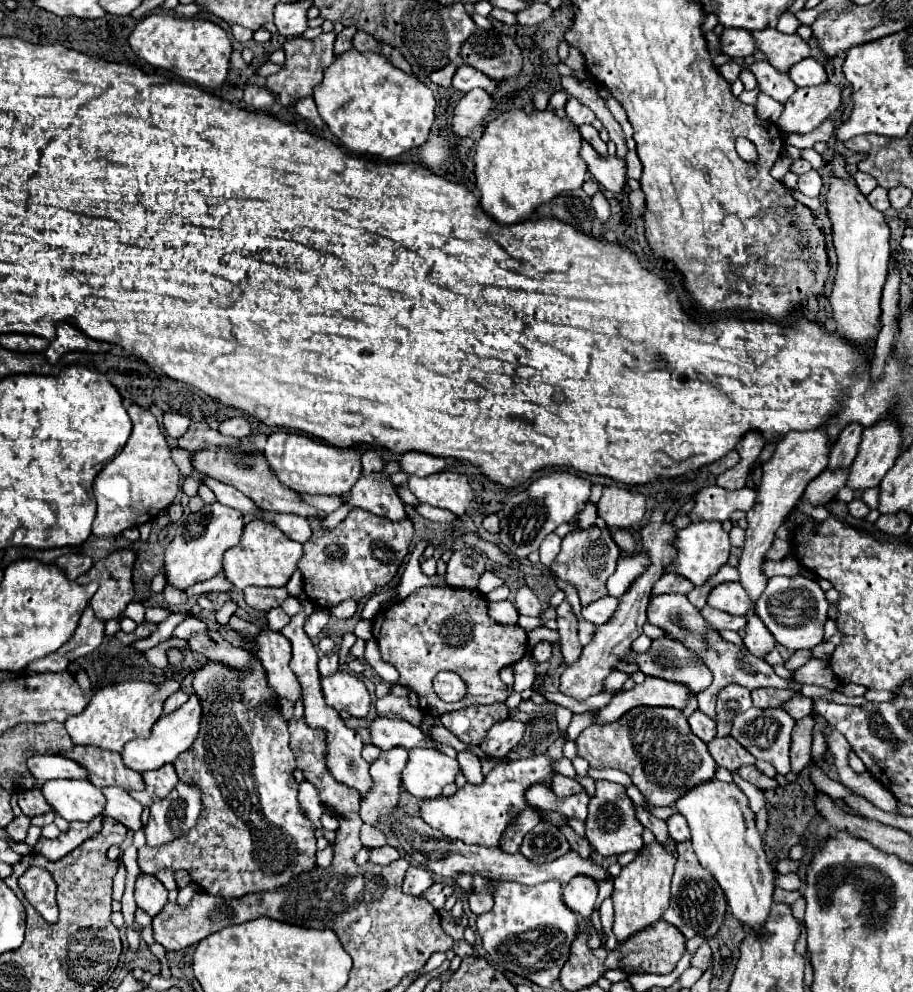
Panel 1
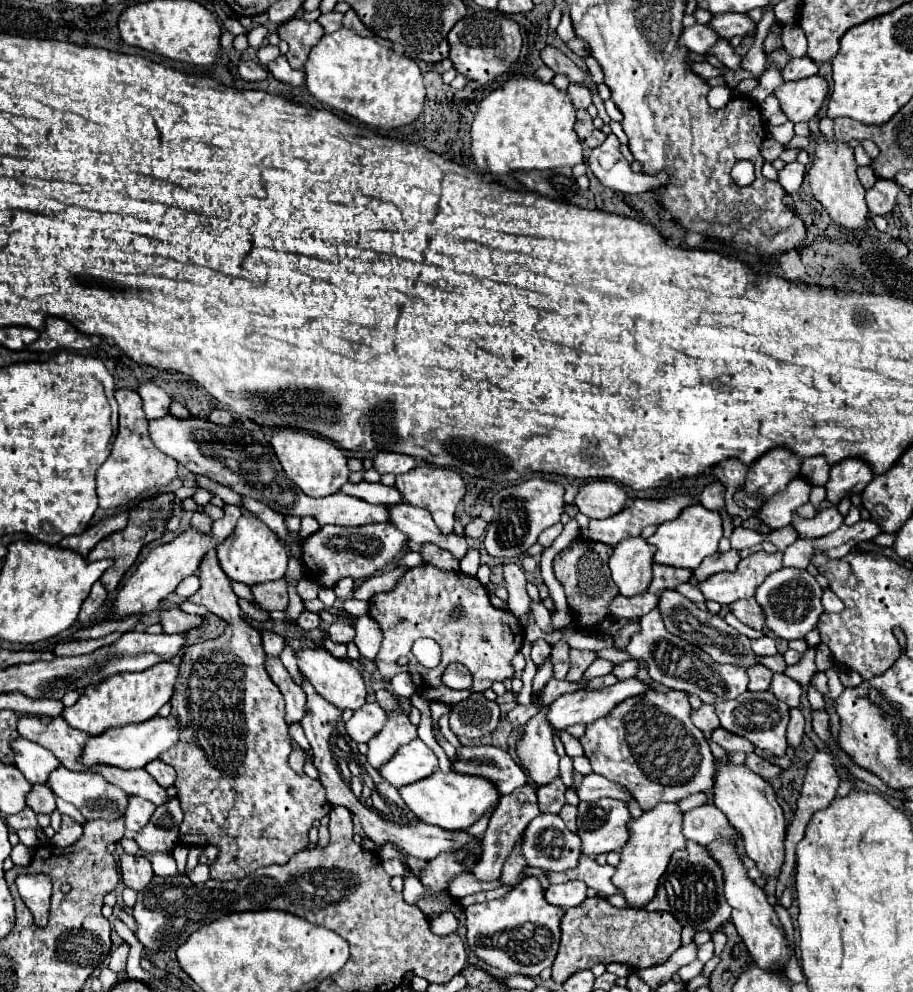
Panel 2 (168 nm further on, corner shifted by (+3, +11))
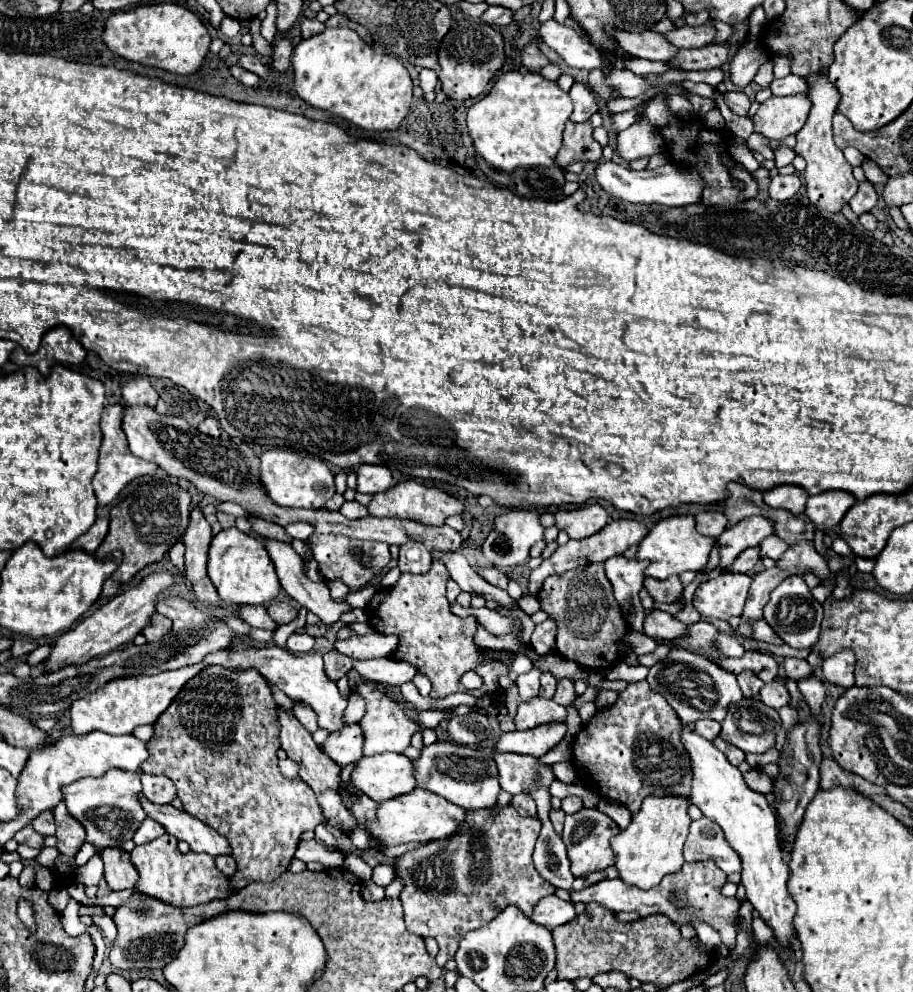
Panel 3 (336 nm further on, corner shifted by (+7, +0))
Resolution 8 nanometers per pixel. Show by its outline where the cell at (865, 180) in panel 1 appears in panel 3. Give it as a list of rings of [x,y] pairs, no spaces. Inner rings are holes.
[[[866,181],[866,183],[860,183],[858,193],[856,193],[856,195],[852,197],[852,201],[850,201],[850,207],[852,207],[852,211],[858,215],[858,213],[870,211],[870,209],[876,205],[876,201],[878,201],[876,189],[874,189],[874,185],[872,185],[870,181]]]

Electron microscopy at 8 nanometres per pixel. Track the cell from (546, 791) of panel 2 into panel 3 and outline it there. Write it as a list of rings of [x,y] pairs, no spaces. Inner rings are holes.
[[[506,805],[500,815],[490,817],[490,809],[472,811],[472,821],[468,821],[468,827],[460,829],[456,837],[448,837],[442,841],[434,841],[418,851],[408,851],[402,857],[396,859],[398,875],[404,879],[404,891],[400,893],[400,901],[404,905],[404,921],[410,933],[420,937],[434,937],[438,941],[438,955],[436,963],[444,967],[450,959],[454,959],[458,951],[460,939],[476,927],[482,927],[490,923],[506,905],[518,905],[528,917],[536,903],[554,893],[554,885],[548,885],[532,863],[532,851],[536,837],[542,829],[542,823],[538,817],[530,819],[518,819],[518,813],[512,809],[512,805]]]

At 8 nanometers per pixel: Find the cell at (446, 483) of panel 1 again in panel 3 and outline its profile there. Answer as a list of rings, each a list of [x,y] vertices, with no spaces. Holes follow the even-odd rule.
[[[414,479],[410,481],[402,481],[396,483],[392,489],[374,495],[374,501],[368,505],[370,515],[374,517],[396,517],[396,519],[410,519],[428,527],[442,527],[446,517],[450,515],[458,515],[464,511],[462,501],[458,501],[456,497],[440,491],[438,487],[426,487],[416,483]]]

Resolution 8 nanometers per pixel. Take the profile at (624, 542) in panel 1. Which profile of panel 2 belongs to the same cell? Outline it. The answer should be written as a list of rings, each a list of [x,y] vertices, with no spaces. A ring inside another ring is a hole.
[[[672,496],[666,500],[632,500],[624,506],[624,510],[620,514],[614,514],[614,516],[604,518],[604,520],[590,520],[588,526],[580,528],[580,538],[590,540],[590,542],[602,542],[608,546],[616,546],[624,538],[640,536],[642,528],[646,528],[650,524],[660,526],[662,522],[676,518],[690,504],[690,500],[692,500],[690,496]]]

